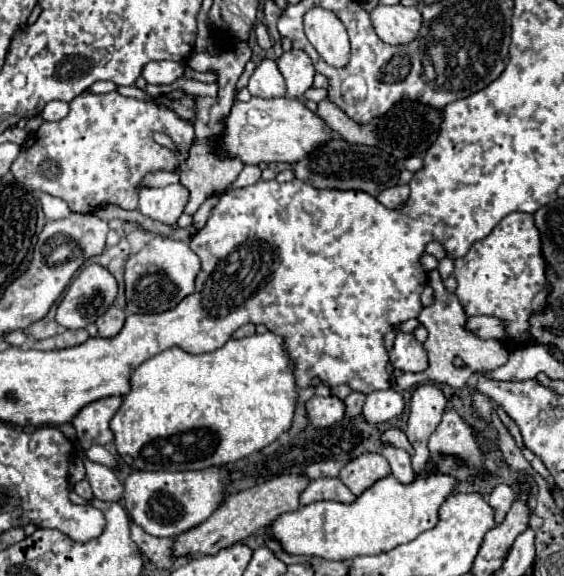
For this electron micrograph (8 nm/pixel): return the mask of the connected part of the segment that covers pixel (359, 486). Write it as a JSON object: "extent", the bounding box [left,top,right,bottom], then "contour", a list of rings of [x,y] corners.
{"extent":[339,453,391,495],"contour":[[[363,453],[351,459],[347,465],[343,465],[339,479],[349,487],[353,495],[359,495],[367,487],[371,487],[379,477],[385,477],[387,473],[391,473],[391,469],[383,455]]]}

